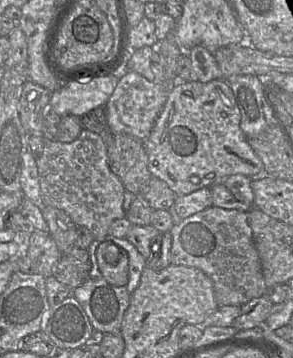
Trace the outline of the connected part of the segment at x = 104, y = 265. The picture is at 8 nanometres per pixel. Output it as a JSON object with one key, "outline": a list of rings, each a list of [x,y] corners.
{"outline":[[[111,240],[100,243],[96,251],[98,267],[106,281],[114,286],[125,286],[129,281],[129,255]]]}

